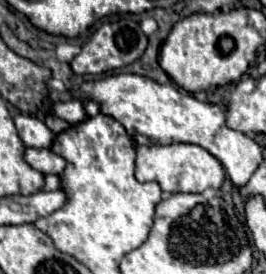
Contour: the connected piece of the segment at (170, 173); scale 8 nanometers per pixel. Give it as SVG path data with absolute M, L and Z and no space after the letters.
M152 144L138 146L136 156L136 180L138 182L158 182L164 192L204 192L206 188L220 188L226 174L222 164L204 148L196 144Z

